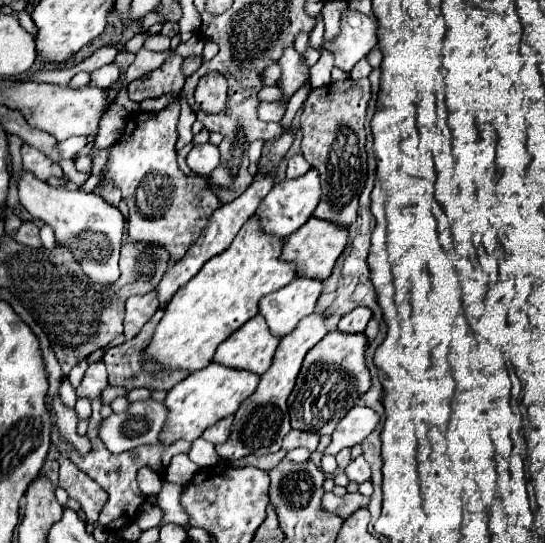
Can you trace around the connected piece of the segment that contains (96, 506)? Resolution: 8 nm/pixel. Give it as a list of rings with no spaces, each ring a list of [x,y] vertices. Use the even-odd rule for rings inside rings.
[[[59,455],[59,481],[57,487],[65,489],[67,495],[79,501],[81,509],[85,511],[85,523],[91,525],[99,519],[99,511],[107,503],[107,493],[85,473],[81,473],[75,463],[67,455]]]

